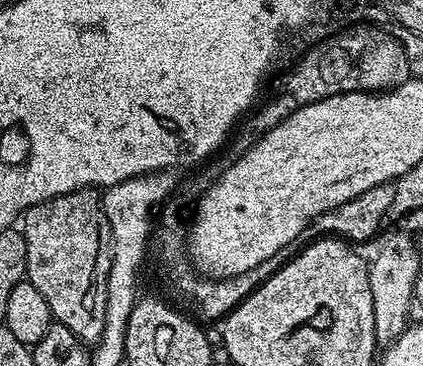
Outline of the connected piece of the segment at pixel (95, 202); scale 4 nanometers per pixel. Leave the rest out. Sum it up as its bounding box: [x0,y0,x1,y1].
[23,189,113,344]

